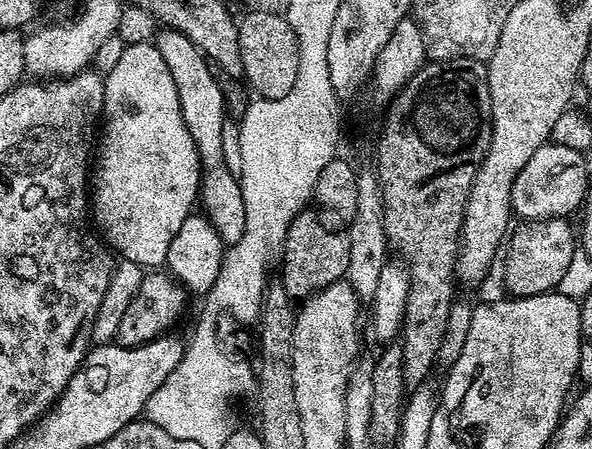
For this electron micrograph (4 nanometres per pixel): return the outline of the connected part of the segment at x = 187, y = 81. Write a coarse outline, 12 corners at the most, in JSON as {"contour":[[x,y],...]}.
{"contour":[[186,35],[153,43],[201,164],[199,204],[222,243],[243,238],[241,183],[225,160],[224,96]]}

